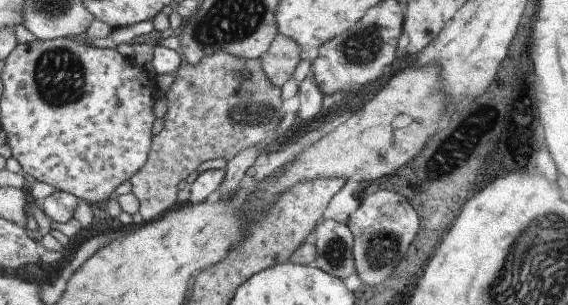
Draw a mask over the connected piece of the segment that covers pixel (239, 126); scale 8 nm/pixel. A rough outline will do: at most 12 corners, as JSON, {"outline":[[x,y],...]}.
{"outline":[[261,59],[183,61],[135,173],[143,225],[209,159],[271,147],[283,89]]}

